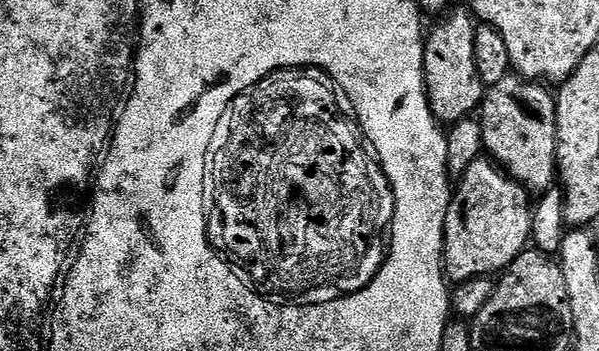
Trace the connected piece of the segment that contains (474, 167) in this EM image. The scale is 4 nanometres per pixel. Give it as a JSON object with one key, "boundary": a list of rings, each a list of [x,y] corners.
{"boundary":[[[481,159],[466,167],[455,186],[444,228],[444,271],[449,282],[459,283],[475,277],[503,274],[514,263],[514,259],[518,259],[518,255],[529,248],[533,206],[530,201],[528,205],[528,200],[529,194],[491,160]]]}

